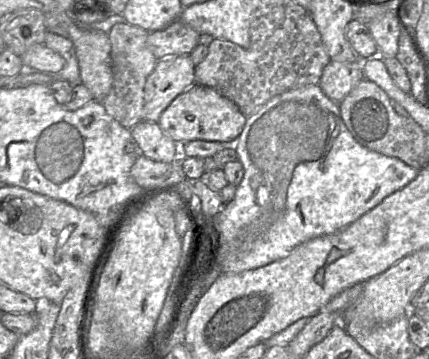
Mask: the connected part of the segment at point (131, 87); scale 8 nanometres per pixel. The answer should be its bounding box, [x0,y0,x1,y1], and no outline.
[101,22,158,129]

